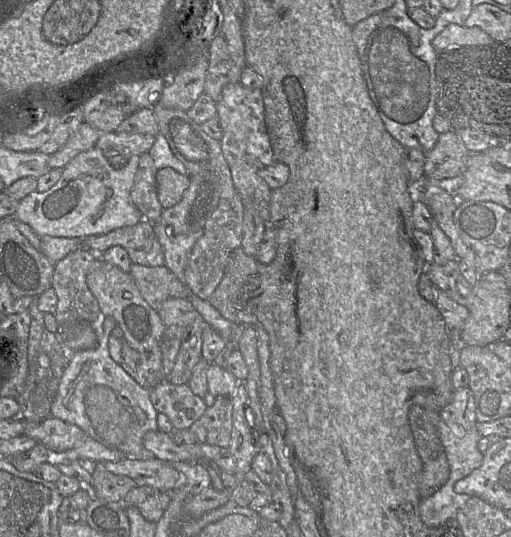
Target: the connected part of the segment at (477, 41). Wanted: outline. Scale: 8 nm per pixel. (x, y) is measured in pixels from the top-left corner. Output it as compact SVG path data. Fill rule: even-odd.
M451 23L433 40L435 50L442 51L449 47L488 45L495 41L479 27L467 27Z

